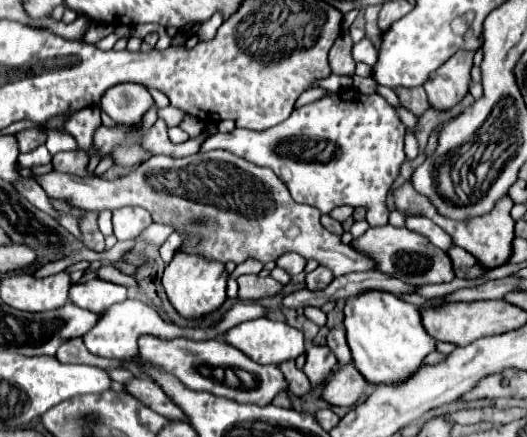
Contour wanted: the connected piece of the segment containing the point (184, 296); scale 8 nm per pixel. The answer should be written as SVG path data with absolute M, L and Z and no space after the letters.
M179 251L179 253L175 253L171 263L163 271L163 287L165 287L165 293L171 301L171 305L183 317L201 317L201 315L207 315L207 313L215 311L225 301L225 297L227 297L227 293L225 293L227 277L229 275L227 275L223 263L209 261L203 255Z

